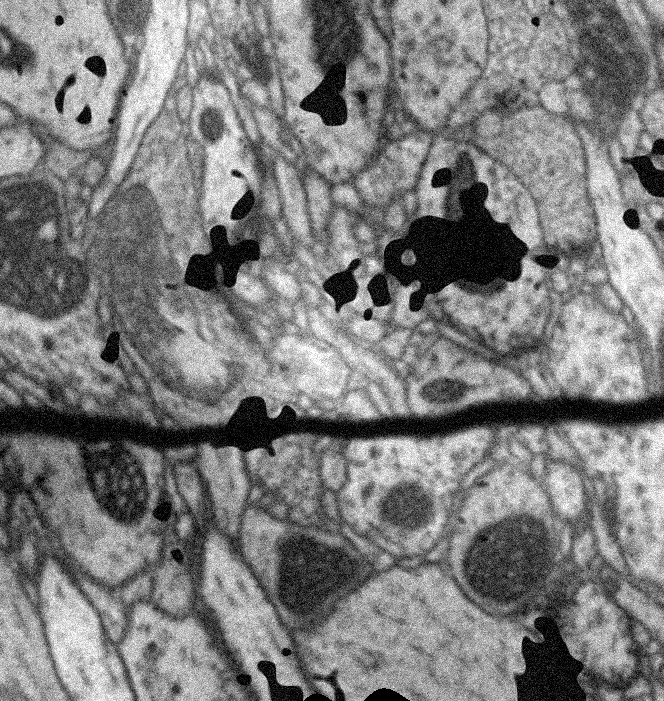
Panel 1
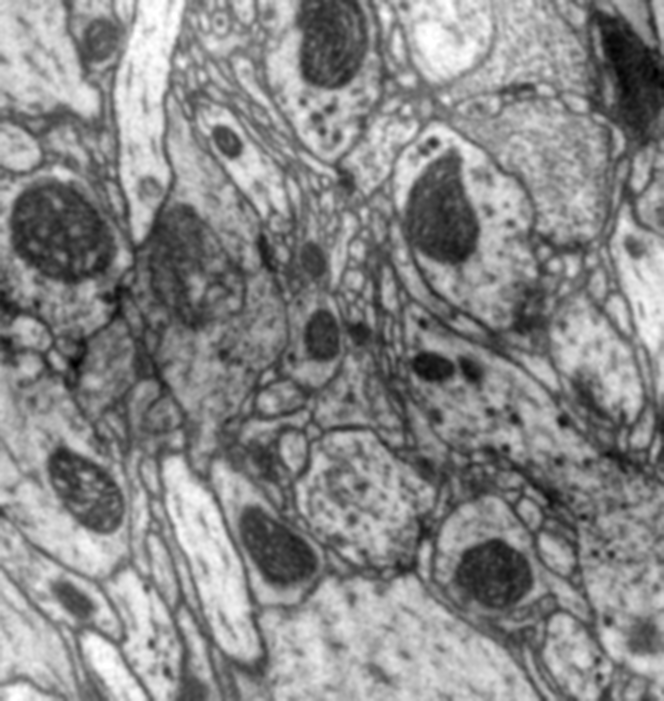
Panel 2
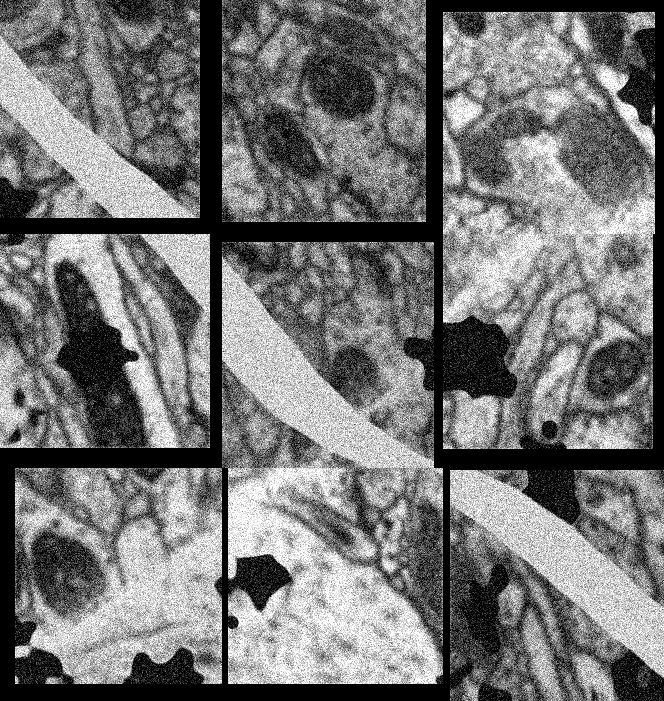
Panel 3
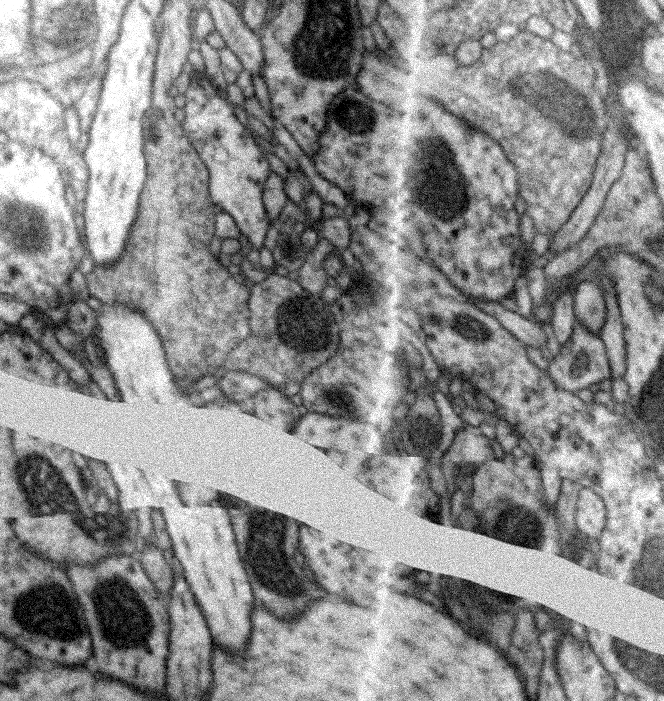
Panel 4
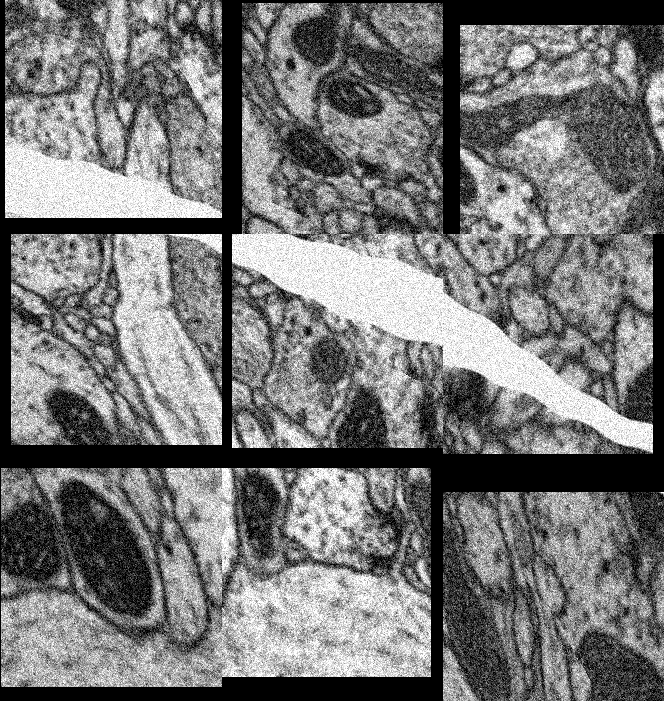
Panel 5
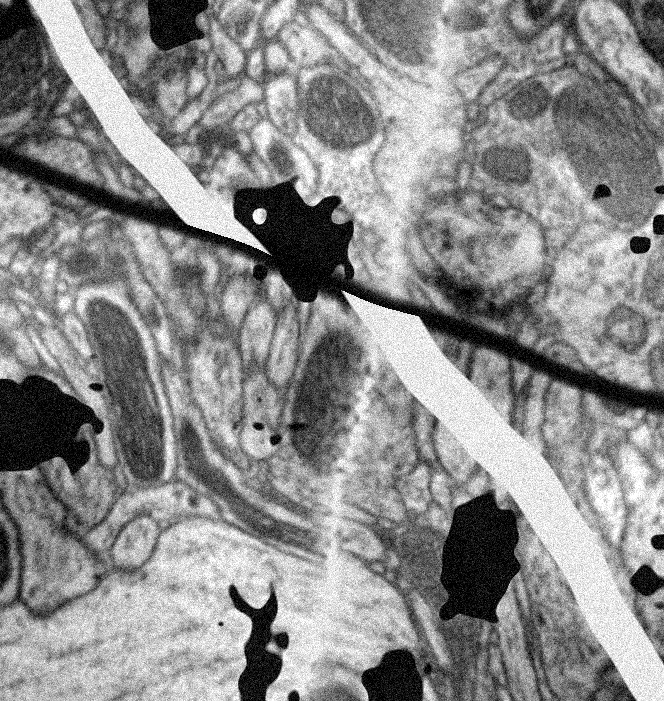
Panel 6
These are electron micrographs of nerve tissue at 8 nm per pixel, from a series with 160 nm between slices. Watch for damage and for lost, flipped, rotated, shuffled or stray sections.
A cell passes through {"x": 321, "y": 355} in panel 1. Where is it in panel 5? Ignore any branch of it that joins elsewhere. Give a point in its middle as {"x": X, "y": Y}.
{"x": 312, "y": 373}

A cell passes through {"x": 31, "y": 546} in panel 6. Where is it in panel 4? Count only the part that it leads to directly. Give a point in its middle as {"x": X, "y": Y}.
{"x": 126, "y": 620}

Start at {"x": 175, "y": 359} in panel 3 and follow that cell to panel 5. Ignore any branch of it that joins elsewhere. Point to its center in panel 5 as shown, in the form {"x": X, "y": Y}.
{"x": 262, "y": 492}

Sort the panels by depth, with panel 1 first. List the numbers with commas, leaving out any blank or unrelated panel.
1, 2, 4, 5, 3, 6

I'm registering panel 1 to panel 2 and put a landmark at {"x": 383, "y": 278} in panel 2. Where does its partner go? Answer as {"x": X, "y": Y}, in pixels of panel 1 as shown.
{"x": 401, "y": 317}

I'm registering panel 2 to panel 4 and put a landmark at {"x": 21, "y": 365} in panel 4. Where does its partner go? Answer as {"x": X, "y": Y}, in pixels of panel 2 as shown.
{"x": 30, "y": 380}

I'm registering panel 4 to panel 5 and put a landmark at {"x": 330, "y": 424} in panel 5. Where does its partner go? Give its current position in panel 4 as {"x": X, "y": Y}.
{"x": 297, "y": 380}

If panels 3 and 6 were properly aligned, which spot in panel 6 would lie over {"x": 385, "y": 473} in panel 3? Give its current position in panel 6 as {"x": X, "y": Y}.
{"x": 374, "y": 485}

